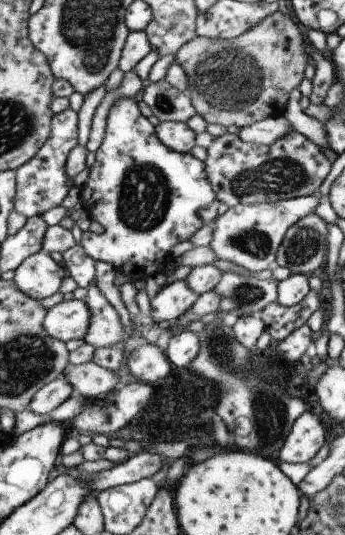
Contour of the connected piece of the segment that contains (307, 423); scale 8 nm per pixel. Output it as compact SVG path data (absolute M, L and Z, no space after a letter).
M305 411L296 418L289 434L285 437L279 452L277 462L307 463L325 440L323 426L317 416Z

